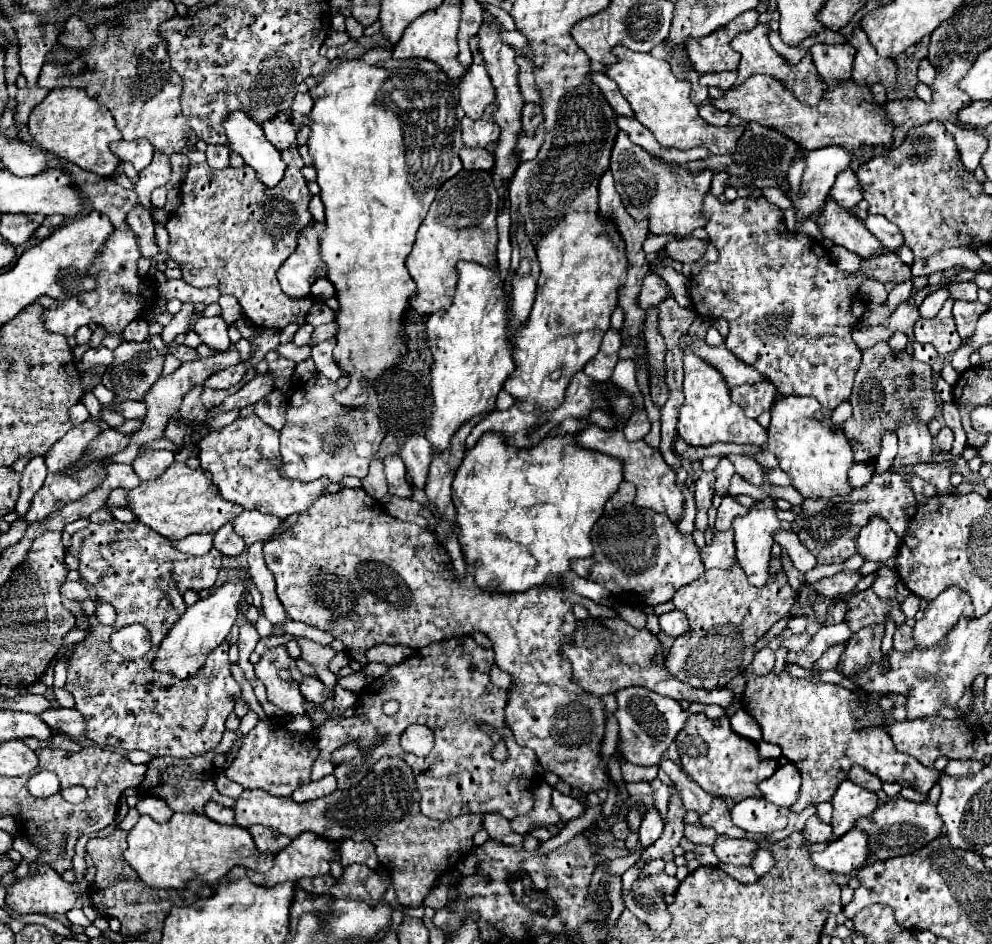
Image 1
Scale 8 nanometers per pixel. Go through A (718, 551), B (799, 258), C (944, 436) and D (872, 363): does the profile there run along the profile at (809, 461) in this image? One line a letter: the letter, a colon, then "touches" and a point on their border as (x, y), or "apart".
A: apart
B: touches (811, 396)
C: apart
D: touches (848, 441)

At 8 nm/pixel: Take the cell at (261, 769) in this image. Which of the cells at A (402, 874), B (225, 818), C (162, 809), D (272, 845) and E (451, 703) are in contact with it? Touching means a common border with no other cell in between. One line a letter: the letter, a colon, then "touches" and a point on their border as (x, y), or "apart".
A: touches (268, 792)
B: apart
C: apart
D: apart
E: touches (318, 747)

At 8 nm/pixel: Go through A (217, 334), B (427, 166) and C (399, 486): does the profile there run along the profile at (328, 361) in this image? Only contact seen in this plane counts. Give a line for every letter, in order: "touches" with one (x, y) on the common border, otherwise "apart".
A: apart
B: touches (335, 358)
C: apart

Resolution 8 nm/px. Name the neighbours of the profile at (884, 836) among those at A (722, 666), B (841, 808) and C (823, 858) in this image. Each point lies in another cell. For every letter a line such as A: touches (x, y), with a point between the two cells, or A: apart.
A: apart
B: touches (866, 816)
C: touches (867, 841)

